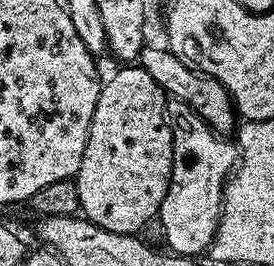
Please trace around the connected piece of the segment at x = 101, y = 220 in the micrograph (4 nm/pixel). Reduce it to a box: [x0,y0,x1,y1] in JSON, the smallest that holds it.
[74,64,172,235]

